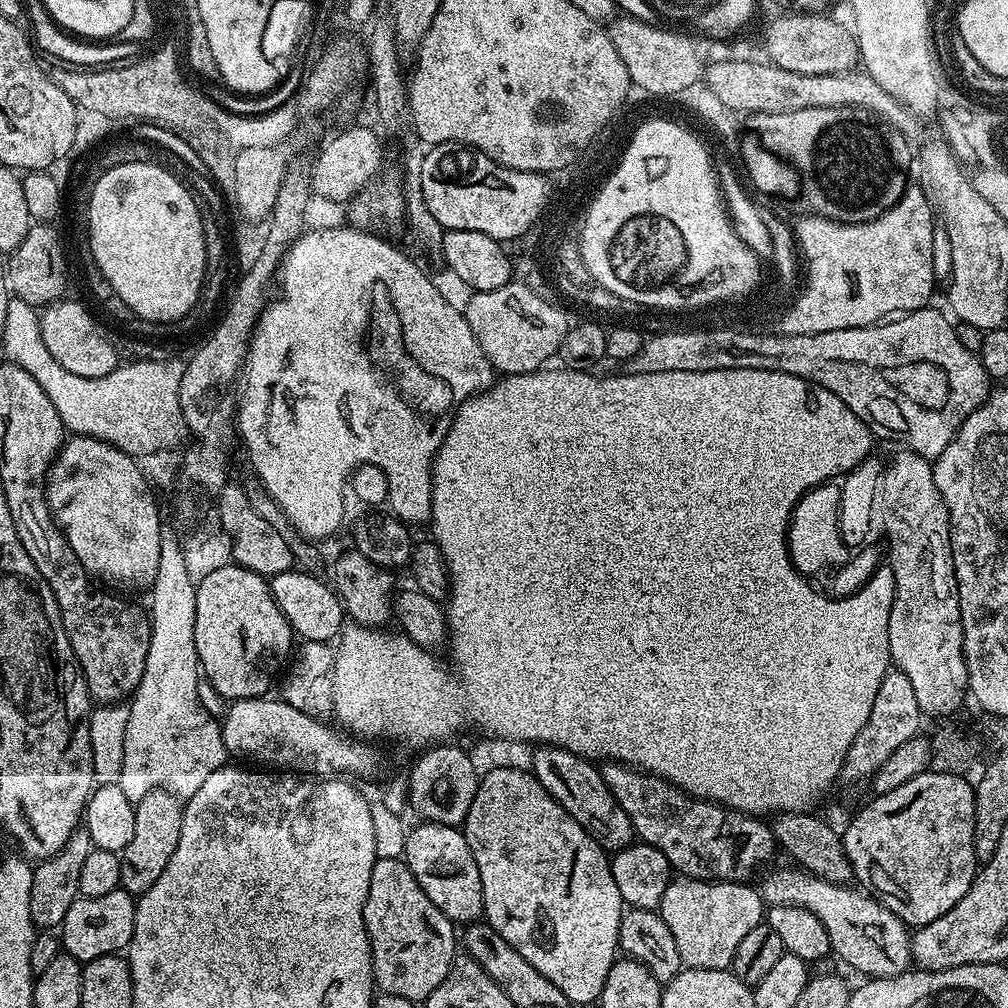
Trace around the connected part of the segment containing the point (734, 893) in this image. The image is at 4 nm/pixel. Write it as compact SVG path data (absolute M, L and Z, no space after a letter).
M677 875L666 886L666 894L660 899L659 913L666 930L674 937L674 946L678 946L680 963L684 968L701 968L702 970L728 970L738 950L742 938L750 934L765 919L766 905L751 883L739 880L695 880L689 876Z

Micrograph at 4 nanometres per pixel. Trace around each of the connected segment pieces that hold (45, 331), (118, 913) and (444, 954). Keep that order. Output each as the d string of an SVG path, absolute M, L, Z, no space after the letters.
M67 298L54 300L43 305L39 317L46 350L50 350L50 354L54 354L54 362L58 362L58 366L66 366L70 374L78 374L83 378L102 378L118 366L112 336L100 329L99 322L78 301Z
M123 890L102 894L102 898L80 896L66 910L62 925L63 951L81 962L123 953L132 940L135 917L136 900Z
M396 858L396 860L377 859L374 870L370 874L370 894L366 894L364 925L368 931L368 941L372 947L372 979L375 987L379 989L380 992L389 992L398 998L406 998L413 1002L423 1002L427 1000L428 996L438 986L438 982L442 982L442 978L446 978L446 974L452 968L452 961L455 960L458 955L458 932L455 932L457 929L454 927L453 921L448 920L446 914L442 914L442 910L438 910L438 906L434 906L434 902L430 902L430 898L426 898L422 886L418 886L414 874L410 874L407 864L400 858Z

